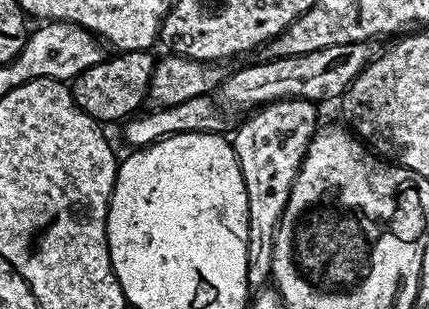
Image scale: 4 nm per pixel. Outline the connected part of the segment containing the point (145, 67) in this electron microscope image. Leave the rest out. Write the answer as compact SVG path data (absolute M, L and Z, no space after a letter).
M150 50L118 52L107 56L100 64L80 72L80 76L76 76L72 83L76 104L100 124L121 123L129 119L139 109L137 106L142 101L147 101L150 93L150 81L156 61L155 55L152 55Z

